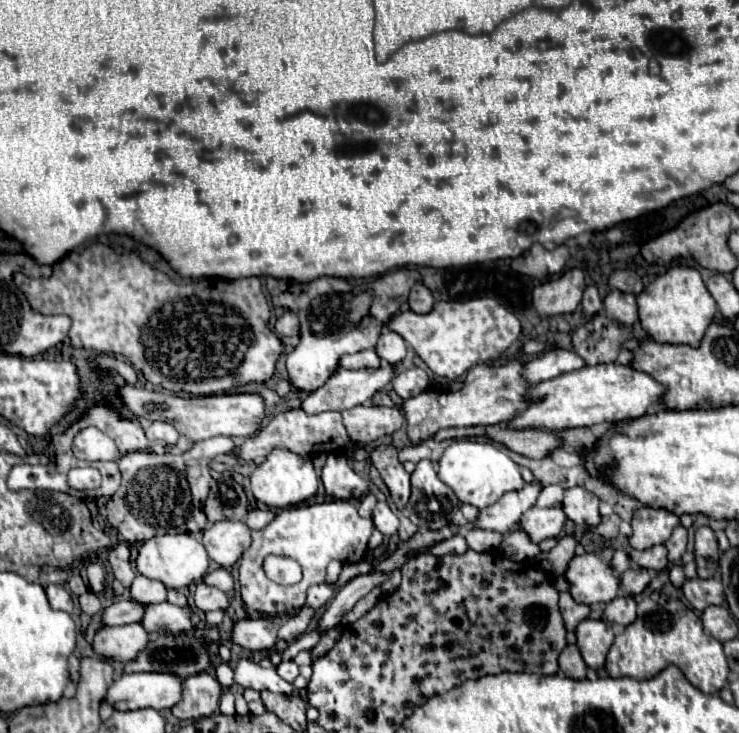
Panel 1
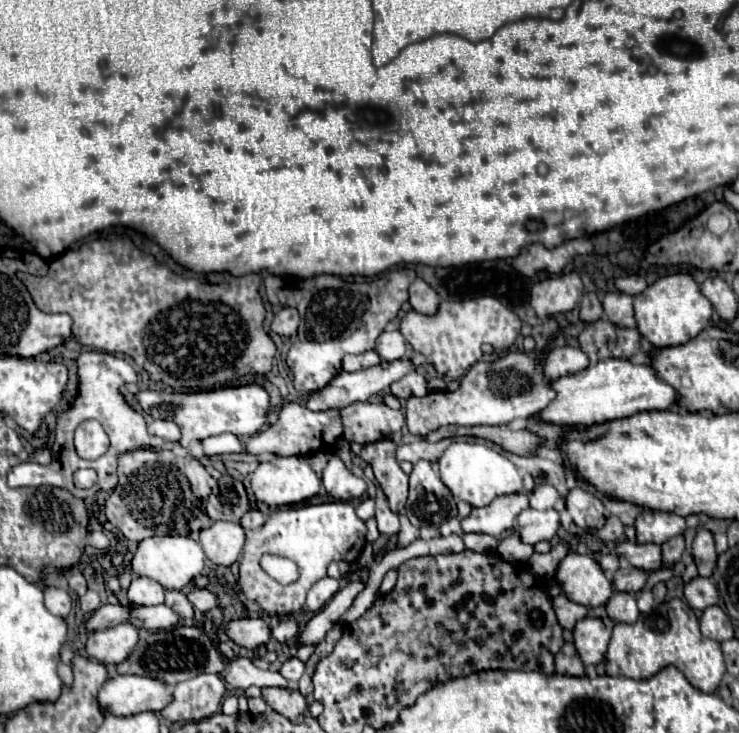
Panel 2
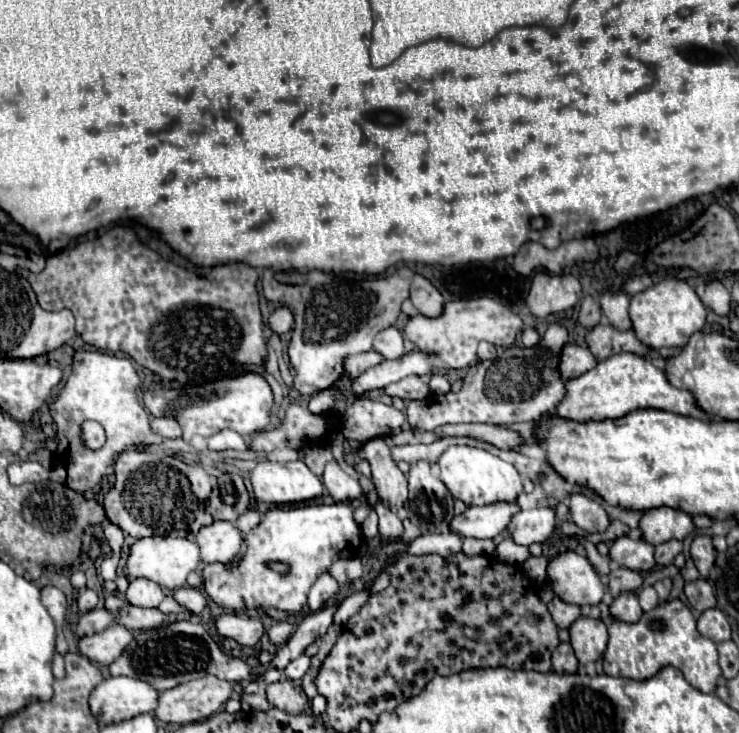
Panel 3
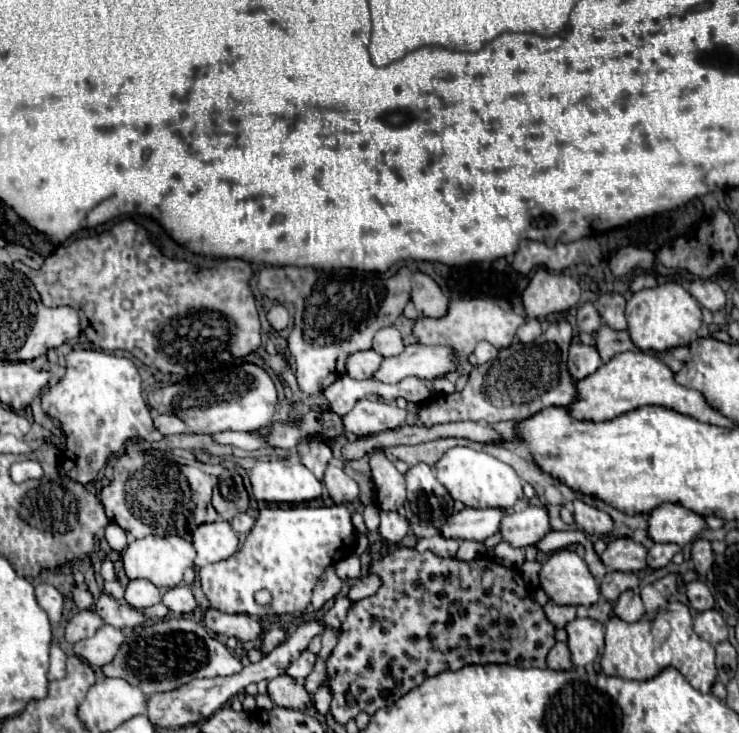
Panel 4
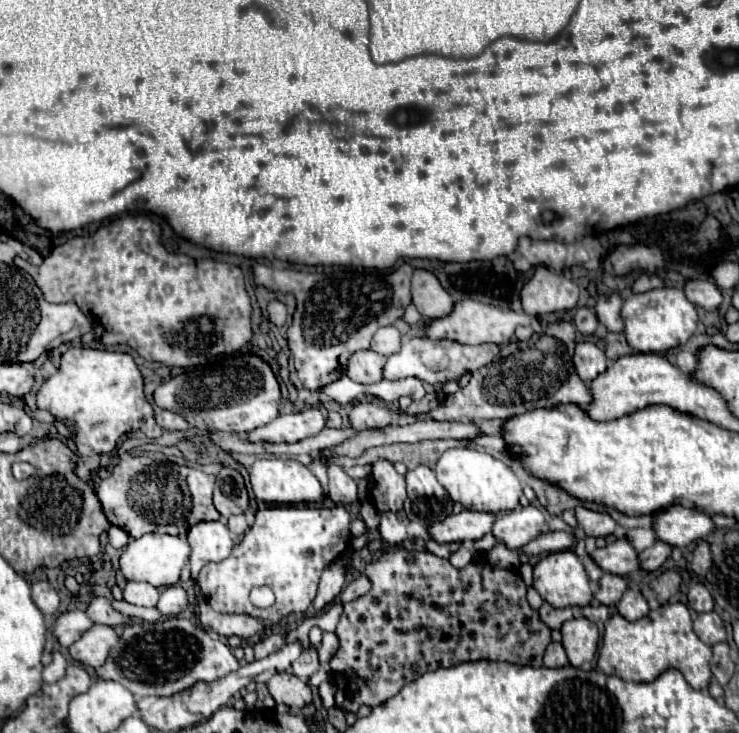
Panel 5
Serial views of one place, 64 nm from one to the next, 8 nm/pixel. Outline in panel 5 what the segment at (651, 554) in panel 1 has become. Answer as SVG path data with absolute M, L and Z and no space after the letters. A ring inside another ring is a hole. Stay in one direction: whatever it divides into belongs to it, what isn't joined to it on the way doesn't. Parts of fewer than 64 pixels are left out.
M622 538L622 540L612 540L608 542L604 548L598 548L592 552L592 558L596 560L596 564L612 574L620 574L626 576L634 570L640 570L640 558L638 558L638 550L632 546L630 540Z

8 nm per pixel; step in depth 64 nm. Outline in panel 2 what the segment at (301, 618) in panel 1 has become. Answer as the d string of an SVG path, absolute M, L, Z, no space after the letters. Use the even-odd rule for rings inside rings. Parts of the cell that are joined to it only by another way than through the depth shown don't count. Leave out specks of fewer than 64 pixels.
M294 618L284 620L276 628L272 628L272 636L282 644L292 644L294 638L298 636L298 632L300 632L300 624Z

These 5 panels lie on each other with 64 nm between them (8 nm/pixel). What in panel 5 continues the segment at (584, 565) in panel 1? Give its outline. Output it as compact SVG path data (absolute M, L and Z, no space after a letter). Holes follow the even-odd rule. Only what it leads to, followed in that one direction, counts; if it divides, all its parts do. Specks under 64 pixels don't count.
M572 550L542 558L534 566L534 588L554 608L588 606L594 600L590 578Z

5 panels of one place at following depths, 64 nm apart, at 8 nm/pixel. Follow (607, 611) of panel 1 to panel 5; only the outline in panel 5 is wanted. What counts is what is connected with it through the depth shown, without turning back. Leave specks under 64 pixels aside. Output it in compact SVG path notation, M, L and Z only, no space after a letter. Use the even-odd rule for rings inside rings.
M628 588L628 590L624 592L624 596L622 596L622 600L618 602L616 610L618 610L618 614L620 614L622 618L634 622L634 620L640 620L642 616L648 614L648 604L646 604L644 596L642 596L638 590Z

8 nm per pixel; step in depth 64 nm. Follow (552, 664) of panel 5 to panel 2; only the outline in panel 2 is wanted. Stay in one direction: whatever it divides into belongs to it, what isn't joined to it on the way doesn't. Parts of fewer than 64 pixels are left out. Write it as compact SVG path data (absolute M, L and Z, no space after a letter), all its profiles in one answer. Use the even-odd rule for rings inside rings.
M564 644L556 654L556 672L568 674L568 676L584 676L584 664L574 644Z

